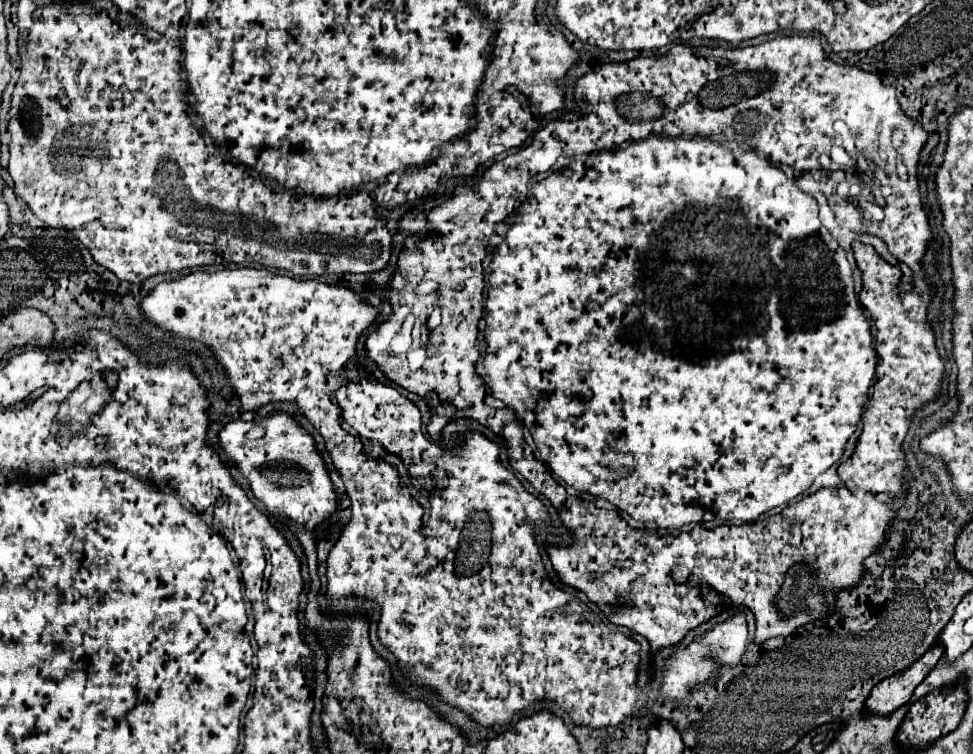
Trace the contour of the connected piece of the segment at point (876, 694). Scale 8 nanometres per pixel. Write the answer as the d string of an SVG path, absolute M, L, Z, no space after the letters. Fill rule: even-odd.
M933 646L909 670L903 670L879 682L869 694L867 710L871 714L893 714L897 708L905 706L911 700L915 686L927 676L927 672L939 662L939 658L941 658L941 650Z

